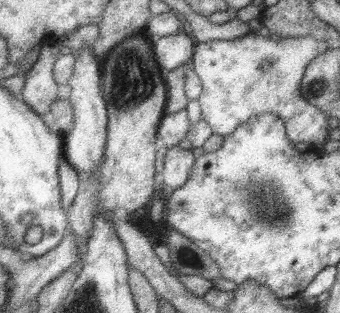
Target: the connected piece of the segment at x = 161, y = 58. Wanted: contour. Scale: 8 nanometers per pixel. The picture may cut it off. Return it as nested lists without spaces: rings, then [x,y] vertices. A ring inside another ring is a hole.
[[[178,32],[174,36],[164,36],[152,42],[154,50],[154,60],[160,66],[160,70],[174,70],[188,60],[192,60],[194,54],[194,44],[186,36],[186,32]]]

